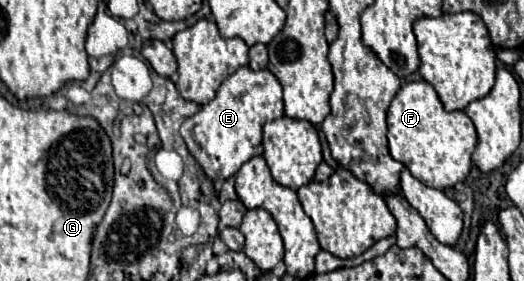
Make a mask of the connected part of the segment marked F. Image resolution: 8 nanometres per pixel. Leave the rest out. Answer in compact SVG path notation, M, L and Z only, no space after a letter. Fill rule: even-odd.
M407 82L397 92L387 110L387 126L391 156L425 186L445 190L467 178L471 170L471 154L477 148L475 126L465 112L447 112L429 82Z

